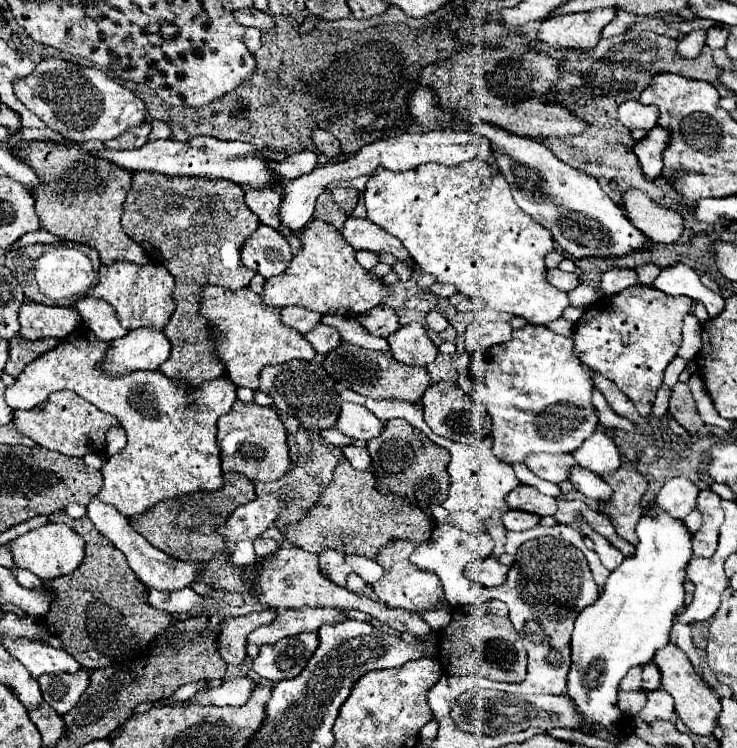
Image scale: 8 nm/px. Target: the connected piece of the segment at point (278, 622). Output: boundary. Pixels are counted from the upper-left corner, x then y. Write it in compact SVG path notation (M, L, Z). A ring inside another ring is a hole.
M296 608L296 610L280 610L272 624L256 628L248 642L254 644L274 644L286 636L294 636L300 632L318 632L324 624L336 624L344 620L346 614L338 608Z

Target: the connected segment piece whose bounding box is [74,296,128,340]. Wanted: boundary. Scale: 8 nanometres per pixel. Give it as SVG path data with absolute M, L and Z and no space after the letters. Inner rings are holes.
M86 296L78 300L74 308L82 316L86 328L92 330L100 340L114 340L114 338L122 338L128 334L128 330L120 326L114 308L110 308L106 300Z

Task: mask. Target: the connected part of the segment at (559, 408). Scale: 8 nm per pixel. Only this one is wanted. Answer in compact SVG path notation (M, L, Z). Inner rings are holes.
M526 324L524 328L520 330L514 330L512 334L512 340L504 342L504 344L496 344L494 348L488 348L488 350L482 350L482 352L476 352L472 356L472 372L470 372L470 380L474 384L474 392L472 392L472 400L482 404L490 418L492 418L492 438L494 438L494 446L492 446L492 452L512 464L512 462L524 462L524 458L530 454L530 452L550 452L550 454L568 454L572 450L578 448L578 438L584 440L586 436L590 436L594 432L594 406L592 406L592 400L588 398L582 398L578 400L578 394L592 394L592 380L584 368L584 364L576 358L574 354L574 342L570 338L564 338L564 336L558 336L554 332L550 332L546 326L544 328L534 328L530 324Z

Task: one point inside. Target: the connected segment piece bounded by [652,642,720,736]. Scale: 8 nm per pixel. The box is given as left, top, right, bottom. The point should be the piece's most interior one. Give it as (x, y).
(697, 707)

